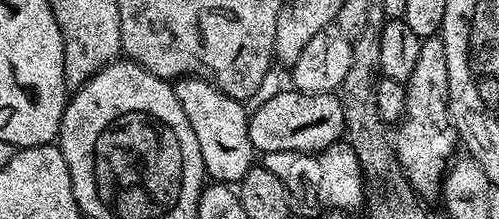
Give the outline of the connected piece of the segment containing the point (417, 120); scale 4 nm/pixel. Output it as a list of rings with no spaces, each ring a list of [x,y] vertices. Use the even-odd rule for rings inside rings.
[[[433,37],[421,42],[414,73],[405,86],[405,111],[394,131],[394,146],[400,167],[408,183],[421,200],[439,200],[444,176],[458,151],[458,136],[448,113],[448,74],[444,40]]]

